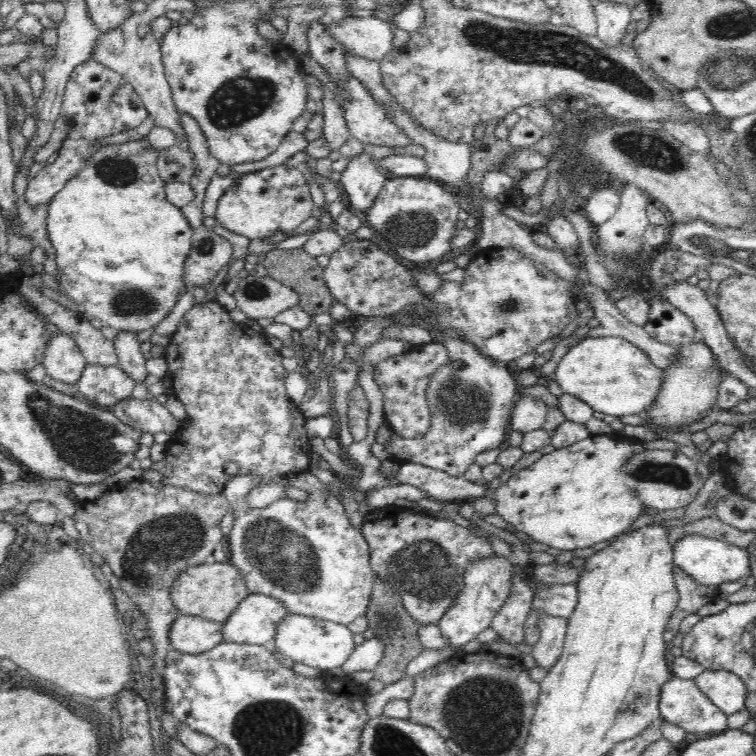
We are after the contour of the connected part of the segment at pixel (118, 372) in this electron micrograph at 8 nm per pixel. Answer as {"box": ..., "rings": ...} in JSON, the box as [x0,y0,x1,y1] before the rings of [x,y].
{"box":[77,364,135,406],"rings":[[[87,364],[77,382],[85,400],[101,406],[112,406],[130,398],[134,385],[135,380],[130,378],[119,365]]]}

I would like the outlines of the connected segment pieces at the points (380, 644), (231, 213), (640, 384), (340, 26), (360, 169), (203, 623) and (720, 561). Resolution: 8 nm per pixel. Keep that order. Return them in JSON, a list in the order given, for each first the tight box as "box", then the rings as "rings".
[{"box":[342,637,386,677],"rings":[[[376,637],[365,640],[360,646],[356,646],[353,654],[350,654],[346,663],[342,666],[342,670],[347,677],[351,677],[354,672],[360,670],[373,671],[384,657],[386,644],[384,641]]]},{"box":[216,164,315,239],"rings":[[[285,164],[240,175],[237,182],[220,198],[216,223],[235,232],[254,238],[264,239],[278,232],[289,233],[312,215],[315,207],[308,185],[308,177],[303,169],[286,167]]]},{"box":[551,336,664,418],"rings":[[[596,336],[582,338],[578,344],[572,346],[556,366],[551,378],[558,382],[564,393],[576,395],[578,399],[589,404],[594,411],[619,418],[626,415],[642,415],[648,406],[656,402],[662,388],[664,371],[652,363],[648,355],[634,343],[620,337]]]},{"box":[326,16,394,61],"rings":[[[350,16],[326,27],[342,43],[344,54],[380,61],[393,49],[394,25],[388,20]]]},{"box":[339,152,390,218],"rings":[[[362,152],[351,158],[339,182],[348,209],[365,218],[390,176],[378,172],[377,161]]]},{"box":[170,614,223,654],"rings":[[[180,614],[170,630],[170,641],[183,654],[203,654],[223,642],[222,625],[201,617]]]},{"box":[673,534,755,586],"rings":[[[686,534],[673,546],[673,564],[700,584],[719,586],[722,582],[736,582],[740,578],[752,576],[755,562],[753,555],[746,548],[699,534]]]}]

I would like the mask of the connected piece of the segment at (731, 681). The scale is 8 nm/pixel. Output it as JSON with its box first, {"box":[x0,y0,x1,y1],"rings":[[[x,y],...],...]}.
{"box":[694,669,749,715],"rings":[[[705,669],[694,682],[698,689],[727,715],[746,709],[746,697],[749,691],[736,674],[725,670]]]}

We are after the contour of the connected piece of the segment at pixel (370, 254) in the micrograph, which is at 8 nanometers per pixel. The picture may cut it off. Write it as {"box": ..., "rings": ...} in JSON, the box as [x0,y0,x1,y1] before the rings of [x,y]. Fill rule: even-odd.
{"box":[323,237,426,317],"rings":[[[350,237],[329,256],[329,262],[323,273],[325,284],[335,296],[335,300],[347,306],[354,316],[387,317],[400,312],[408,304],[420,304],[426,298],[426,294],[418,289],[410,270],[402,266],[389,250],[382,248],[376,239],[363,240]]]}

